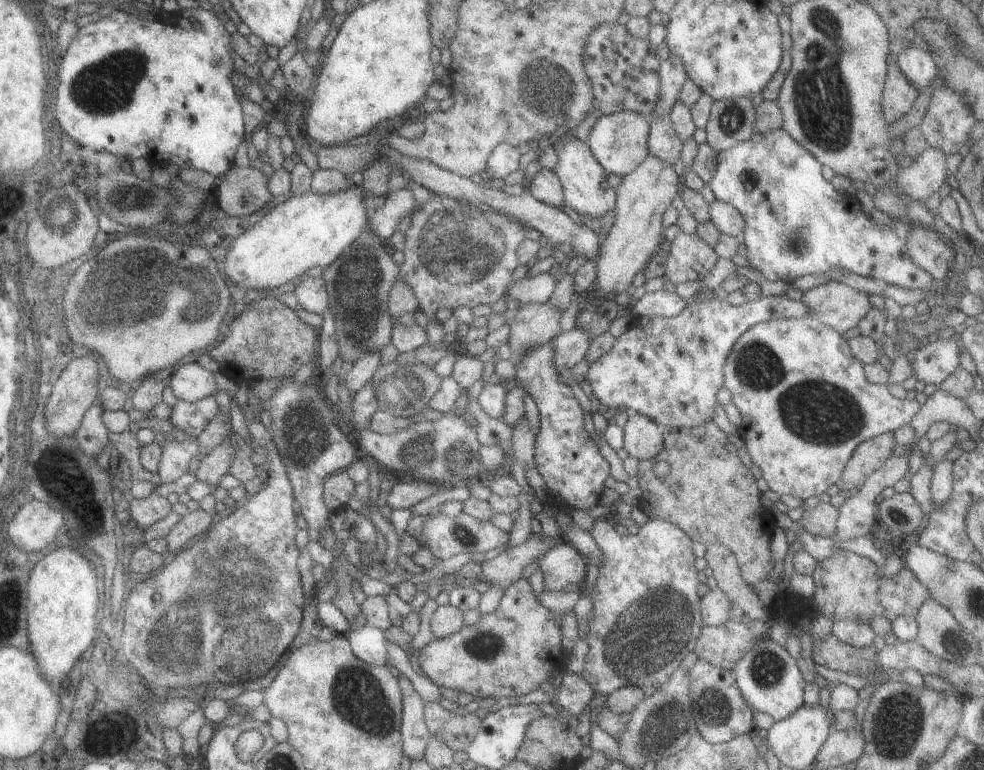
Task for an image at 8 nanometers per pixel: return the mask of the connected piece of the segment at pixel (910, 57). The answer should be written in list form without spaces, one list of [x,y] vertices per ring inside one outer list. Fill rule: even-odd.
[[[906,46],[901,48],[897,54],[896,66],[907,82],[911,84],[917,91],[925,86],[929,86],[929,82],[935,78],[938,68],[931,58],[931,53],[915,46]]]

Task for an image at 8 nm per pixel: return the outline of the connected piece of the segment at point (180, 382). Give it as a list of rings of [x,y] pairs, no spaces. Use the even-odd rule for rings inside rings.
[[[197,363],[183,364],[174,370],[168,388],[176,400],[186,402],[194,402],[217,392],[213,374]]]

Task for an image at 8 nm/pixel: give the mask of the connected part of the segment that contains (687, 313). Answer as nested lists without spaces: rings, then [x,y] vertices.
[[[785,294],[781,296],[760,296],[750,302],[743,300],[739,306],[730,305],[725,299],[716,296],[709,300],[697,300],[685,304],[685,307],[674,316],[652,318],[637,317],[620,336],[613,346],[600,358],[589,365],[586,380],[595,398],[607,409],[637,412],[651,418],[655,424],[665,428],[690,428],[712,420],[713,410],[717,405],[715,394],[723,385],[723,362],[733,346],[733,342],[753,324],[775,318],[804,317],[809,308],[801,300],[791,300]]]

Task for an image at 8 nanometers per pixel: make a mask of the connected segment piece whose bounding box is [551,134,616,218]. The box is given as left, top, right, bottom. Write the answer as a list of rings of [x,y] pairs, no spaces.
[[[572,134],[563,138],[563,144],[557,150],[557,162],[551,172],[557,176],[562,188],[562,206],[571,208],[578,214],[587,214],[589,217],[598,218],[607,210],[613,210],[615,204],[615,190],[606,184],[606,173],[591,155],[587,146]]]

